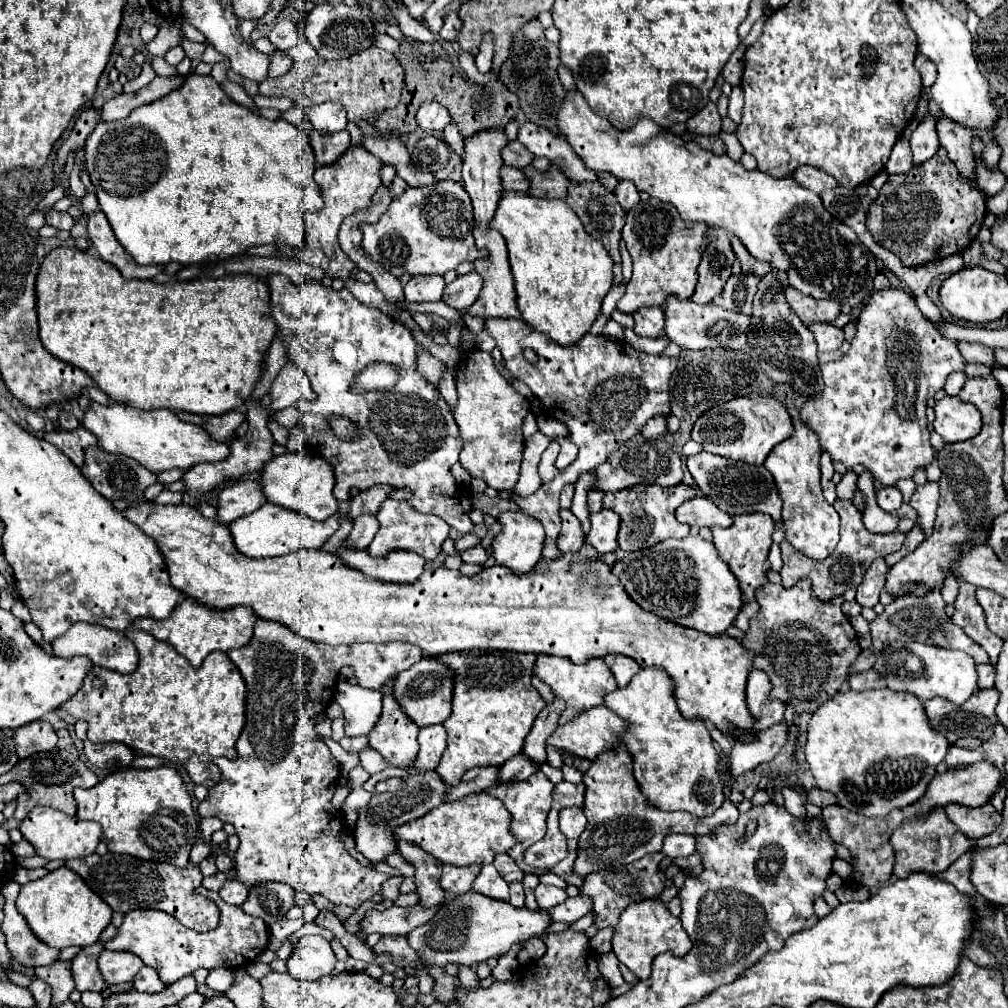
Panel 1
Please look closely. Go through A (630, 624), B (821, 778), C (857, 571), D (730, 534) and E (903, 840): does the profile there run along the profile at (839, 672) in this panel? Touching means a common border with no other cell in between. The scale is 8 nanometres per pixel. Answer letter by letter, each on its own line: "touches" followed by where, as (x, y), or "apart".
A: touches (751, 651)
B: touches (828, 697)
C: touches (811, 589)
D: touches (757, 588)
E: apart

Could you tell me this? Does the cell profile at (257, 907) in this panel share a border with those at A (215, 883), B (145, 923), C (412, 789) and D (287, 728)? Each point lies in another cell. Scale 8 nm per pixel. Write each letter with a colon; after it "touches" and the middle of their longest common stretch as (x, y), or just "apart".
A: apart
B: touches (254, 916)
C: apart
D: touches (275, 882)

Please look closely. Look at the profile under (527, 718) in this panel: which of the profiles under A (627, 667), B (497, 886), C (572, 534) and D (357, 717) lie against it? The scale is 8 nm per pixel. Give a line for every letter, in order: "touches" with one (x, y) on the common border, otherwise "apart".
A: apart
B: apart
C: apart
D: apart

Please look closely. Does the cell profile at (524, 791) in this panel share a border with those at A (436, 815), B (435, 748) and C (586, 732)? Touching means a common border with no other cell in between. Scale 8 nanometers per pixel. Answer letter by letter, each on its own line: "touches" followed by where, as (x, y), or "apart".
A: touches (508, 814)
B: apart
C: apart

